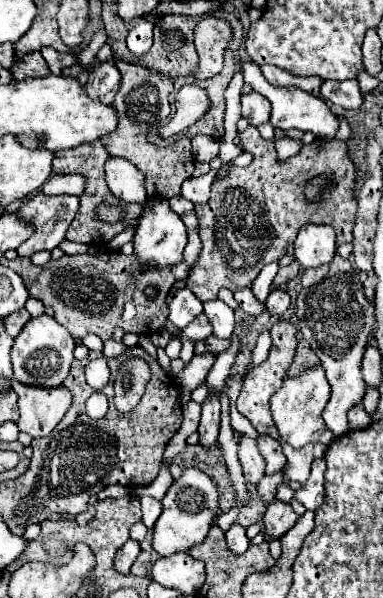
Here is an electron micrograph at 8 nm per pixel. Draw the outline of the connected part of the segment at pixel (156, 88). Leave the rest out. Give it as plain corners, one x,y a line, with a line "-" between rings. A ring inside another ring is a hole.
116,61
116,69
120,71
122,81
112,105
118,111
120,123
114,133
102,137
102,143
110,155
128,159
130,163
134,163
138,169
144,171
148,197
152,199
178,197
182,183
194,175
194,155
188,147
158,147
148,143
146,141
148,127
144,125
144,101
158,101
158,114
170,114
170,105
163,104
164,102
169,104
168,95
172,93
174,79
170,79
170,75
160,73
156,69
146,69
126,61
-
156,93
158,93
158,99
154,99

